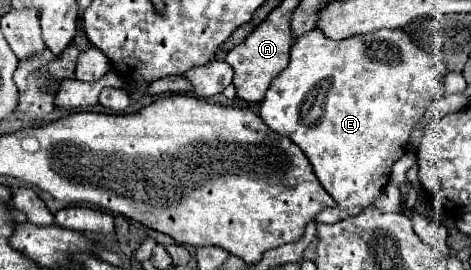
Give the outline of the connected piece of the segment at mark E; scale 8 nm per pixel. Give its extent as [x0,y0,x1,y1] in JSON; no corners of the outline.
[260,28,446,222]

